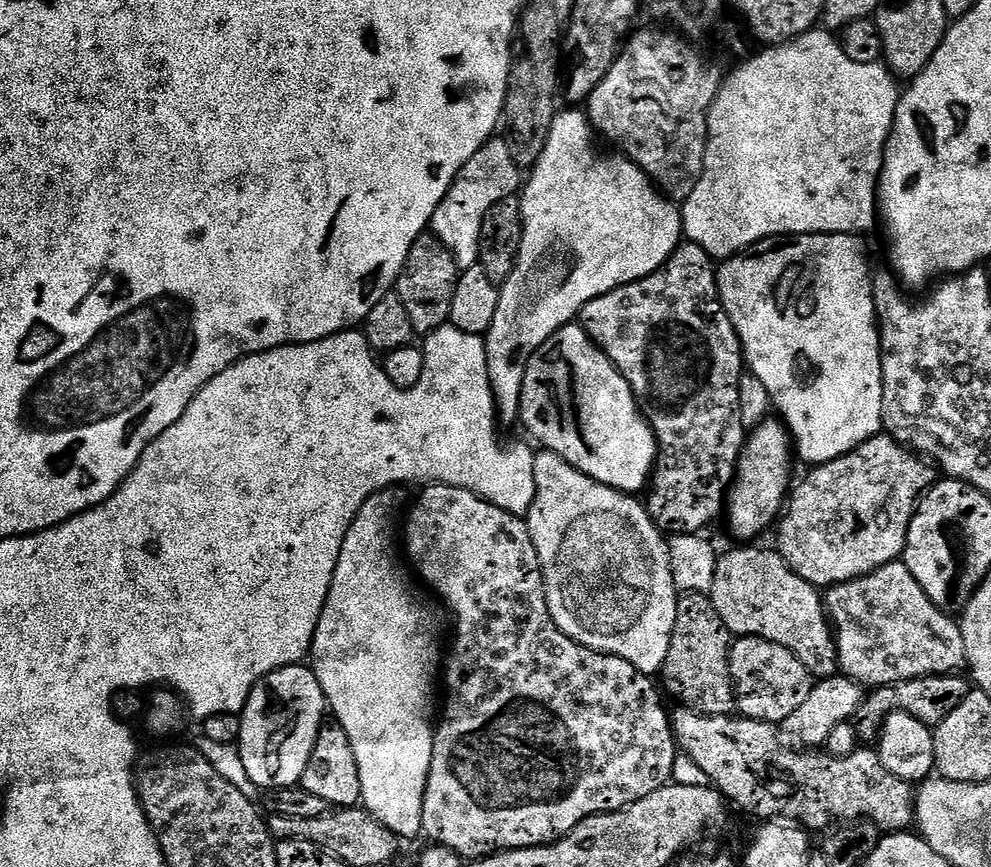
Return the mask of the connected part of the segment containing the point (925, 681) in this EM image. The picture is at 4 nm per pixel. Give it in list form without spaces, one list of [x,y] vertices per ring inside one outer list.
[[[960,674],[923,676],[906,682],[888,684],[885,688],[871,689],[865,695],[862,706],[858,706],[854,717],[856,733],[861,745],[875,745],[880,731],[883,730],[883,724],[886,722],[887,716],[895,712],[909,712],[918,722],[922,722],[925,726],[937,726],[943,722],[954,710],[958,709],[958,706],[966,700],[969,694],[969,681],[965,677],[964,681],[962,677],[963,675]]]

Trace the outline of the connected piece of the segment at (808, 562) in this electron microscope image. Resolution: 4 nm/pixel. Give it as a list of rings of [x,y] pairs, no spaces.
[[[887,434],[873,436],[850,454],[813,467],[809,472],[812,473],[797,488],[795,485],[791,489],[786,511],[778,524],[778,551],[794,574],[820,590],[868,576],[874,570],[901,559],[916,506],[921,496],[938,480],[937,469],[927,459]]]

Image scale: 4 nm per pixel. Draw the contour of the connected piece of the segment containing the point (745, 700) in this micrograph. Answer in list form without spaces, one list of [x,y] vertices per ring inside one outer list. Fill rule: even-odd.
[[[741,636],[733,639],[732,649],[728,651],[728,661],[730,662],[730,674],[732,675],[732,689],[736,692],[736,707],[739,715],[747,716],[750,720],[761,720],[767,724],[783,725],[786,718],[790,718],[790,714],[794,714],[794,710],[798,710],[798,706],[802,706],[802,702],[806,702],[806,697],[810,695],[814,683],[814,677],[802,666],[802,662],[798,662],[798,658],[794,658],[794,654],[790,650],[786,650],[784,646],[778,646],[774,642],[770,642],[766,638],[758,638],[757,636]]]

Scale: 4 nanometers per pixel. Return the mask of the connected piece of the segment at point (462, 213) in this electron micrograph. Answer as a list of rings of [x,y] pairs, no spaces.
[[[493,138],[486,141],[482,150],[462,166],[462,170],[454,178],[446,198],[434,210],[434,218],[430,225],[431,235],[436,236],[446,250],[454,258],[457,269],[475,268],[480,263],[480,239],[482,238],[482,222],[486,214],[490,214],[490,206],[502,202],[502,198],[517,195],[522,188],[522,169],[510,155],[507,139]]]

